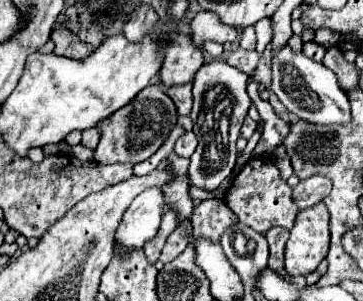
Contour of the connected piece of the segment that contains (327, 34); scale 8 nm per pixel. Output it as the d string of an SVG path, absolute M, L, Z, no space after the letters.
M318 29L315 32L314 41L319 45L328 48L329 46L335 46L340 43L341 35L330 29Z

